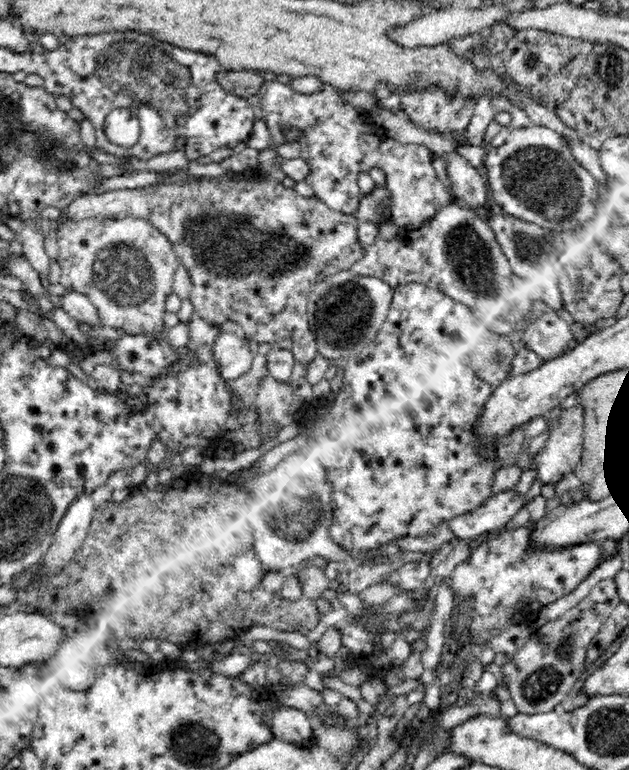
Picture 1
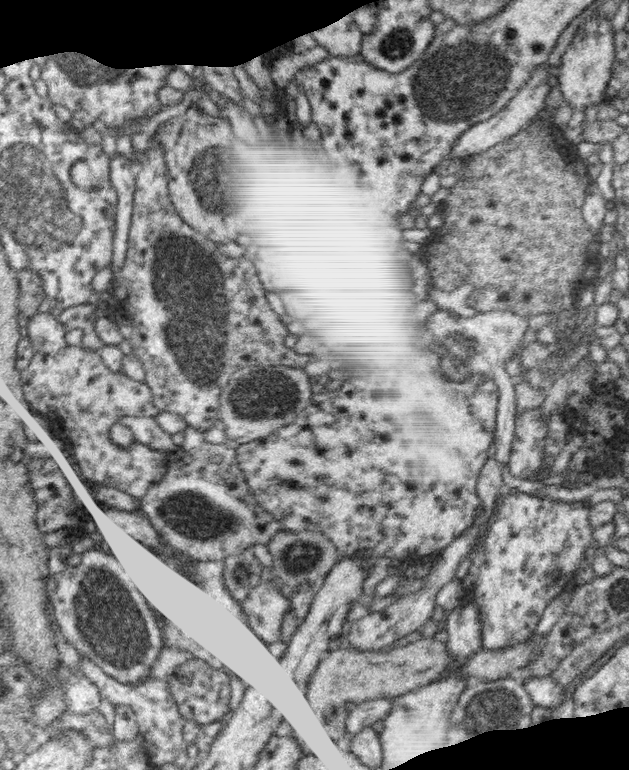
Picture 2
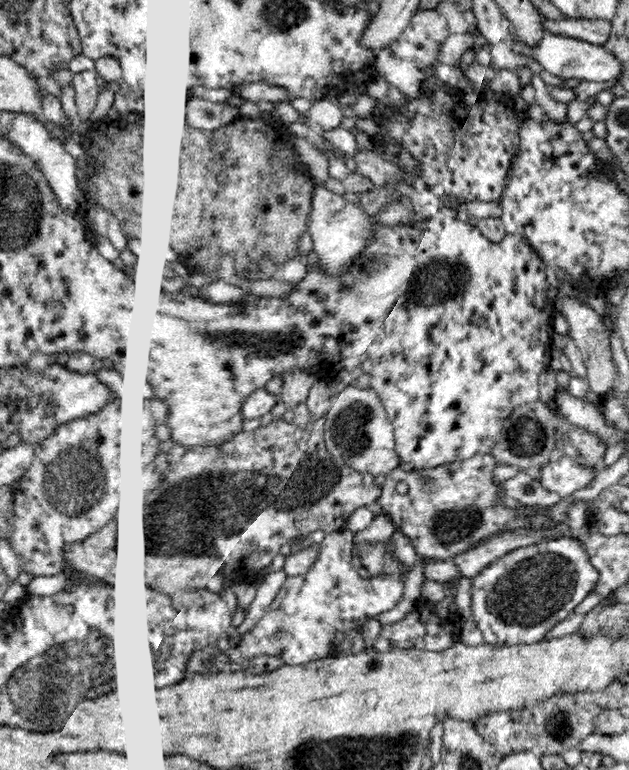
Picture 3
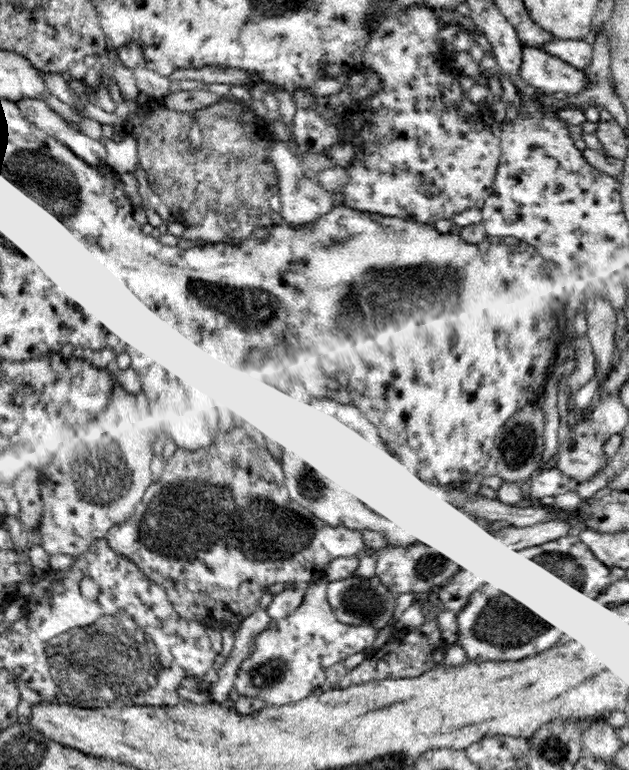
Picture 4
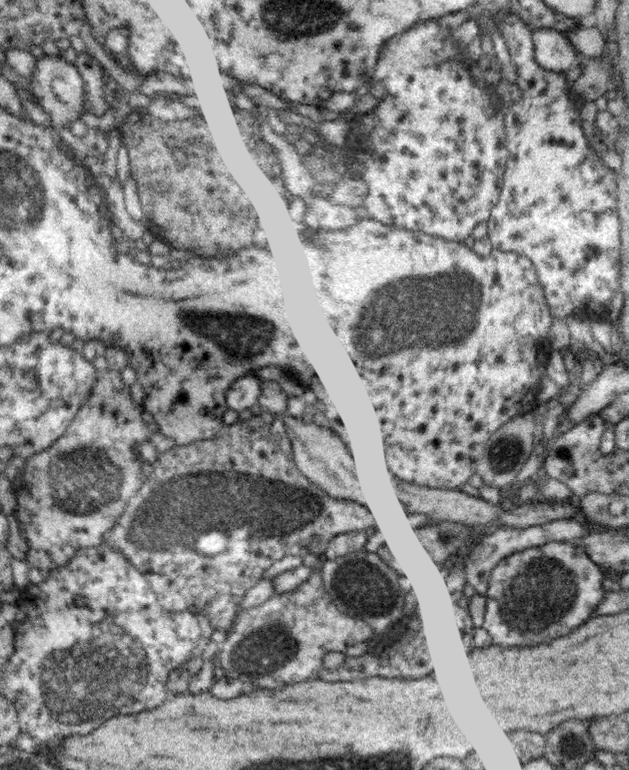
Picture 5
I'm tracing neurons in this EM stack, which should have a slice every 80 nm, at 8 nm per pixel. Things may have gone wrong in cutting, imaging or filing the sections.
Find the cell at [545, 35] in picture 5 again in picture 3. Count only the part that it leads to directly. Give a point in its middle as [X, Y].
[566, 58]

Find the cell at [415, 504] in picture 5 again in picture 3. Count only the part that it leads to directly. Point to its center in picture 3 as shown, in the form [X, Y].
[355, 427]

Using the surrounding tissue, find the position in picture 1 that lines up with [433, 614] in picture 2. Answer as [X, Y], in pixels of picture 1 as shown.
[555, 489]

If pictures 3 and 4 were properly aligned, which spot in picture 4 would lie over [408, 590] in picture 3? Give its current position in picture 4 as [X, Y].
[387, 627]

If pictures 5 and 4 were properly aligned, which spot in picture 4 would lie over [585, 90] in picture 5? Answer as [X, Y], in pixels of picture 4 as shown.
[579, 104]

